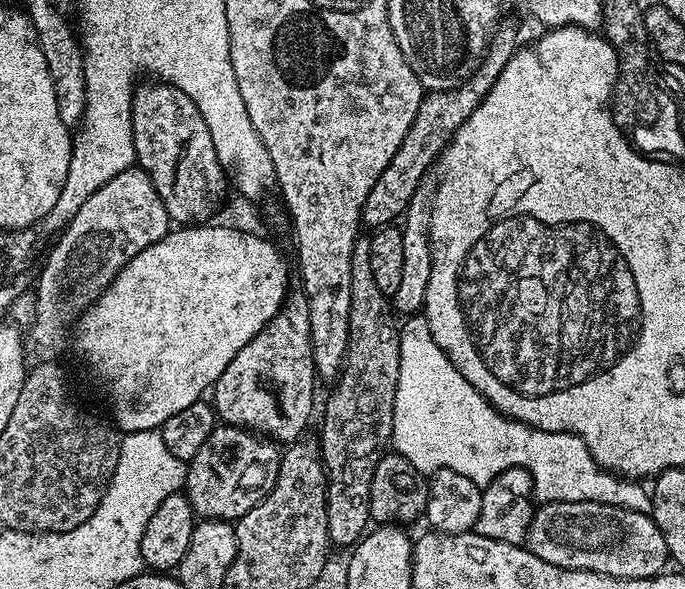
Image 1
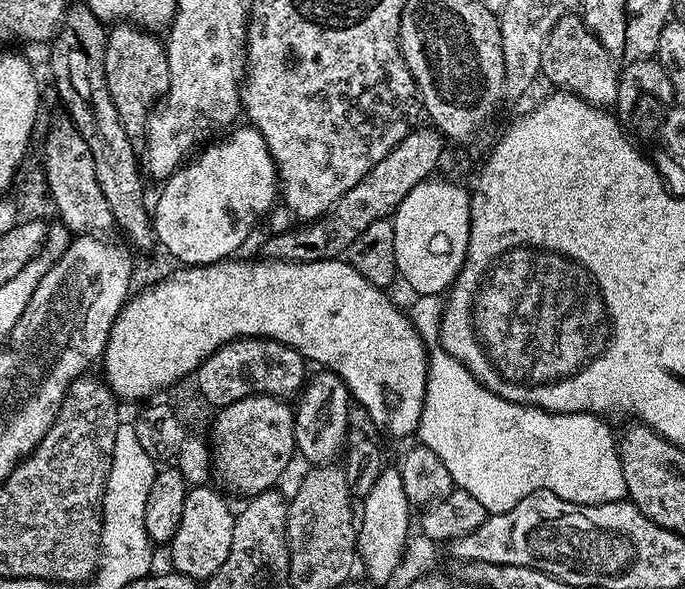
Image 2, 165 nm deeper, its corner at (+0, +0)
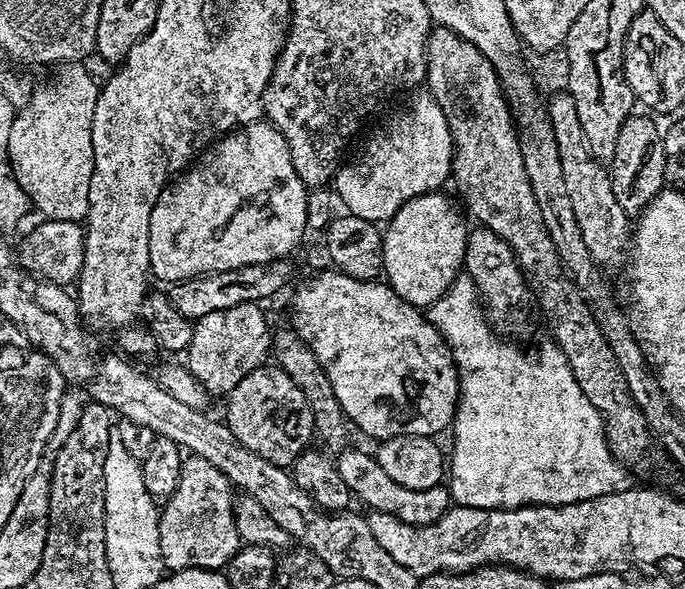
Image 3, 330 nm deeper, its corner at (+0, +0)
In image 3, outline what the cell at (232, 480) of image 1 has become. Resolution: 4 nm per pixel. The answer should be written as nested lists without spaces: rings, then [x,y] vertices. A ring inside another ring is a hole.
[[[265,366],[246,374],[232,392],[227,393],[228,417],[226,423],[234,438],[254,450],[266,462],[274,462],[280,468],[291,469],[292,464],[314,440],[314,418],[310,402],[292,379],[275,366]]]

